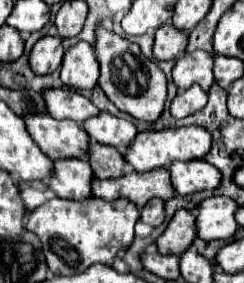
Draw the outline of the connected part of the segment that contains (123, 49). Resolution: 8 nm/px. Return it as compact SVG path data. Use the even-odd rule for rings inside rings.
M103 22L97 24L95 38L97 38L95 54L101 66L101 76L99 76L101 90L119 110L131 114L137 120L155 122L159 114L163 112L163 104L167 98L167 80L165 80L163 70L155 62L145 58L137 44L131 44L129 40L107 30Z

